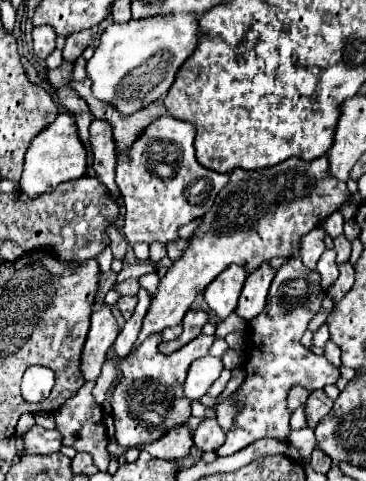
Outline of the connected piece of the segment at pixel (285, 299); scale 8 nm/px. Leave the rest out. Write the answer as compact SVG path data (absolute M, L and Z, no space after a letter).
M301 258L287 260L275 274L271 290L267 296L267 308L259 318L249 322L249 348L245 372L247 378L241 384L239 406L243 408L237 414L233 428L227 432L227 440L217 448L219 456L231 456L241 448L253 444L259 438L277 438L287 440L290 412L287 410L287 394L293 384L299 384L307 390L321 390L327 384L335 384L339 378L339 368L335 368L327 358L315 356L301 346L301 336L307 330L311 318L319 312L325 294L317 286L317 270L307 270Z

